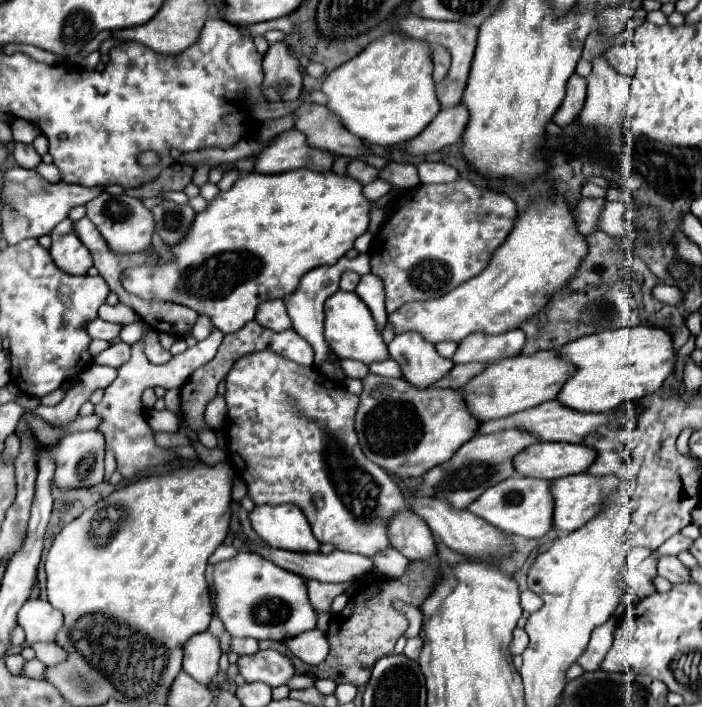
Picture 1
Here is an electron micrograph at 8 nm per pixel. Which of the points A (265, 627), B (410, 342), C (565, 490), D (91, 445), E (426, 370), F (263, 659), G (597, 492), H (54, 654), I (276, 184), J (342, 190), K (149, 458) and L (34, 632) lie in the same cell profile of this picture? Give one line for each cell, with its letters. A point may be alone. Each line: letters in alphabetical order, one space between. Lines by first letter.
A
B E
C G
D
F
H
I J
K
L

